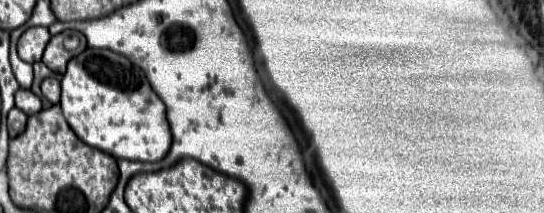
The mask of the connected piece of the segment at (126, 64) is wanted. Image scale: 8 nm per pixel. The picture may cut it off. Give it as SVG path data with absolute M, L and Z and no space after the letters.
M86 49L70 59L62 77L62 113L72 131L90 147L100 149L116 159L160 161L166 157L172 133L162 99L150 87L146 73L114 51Z

